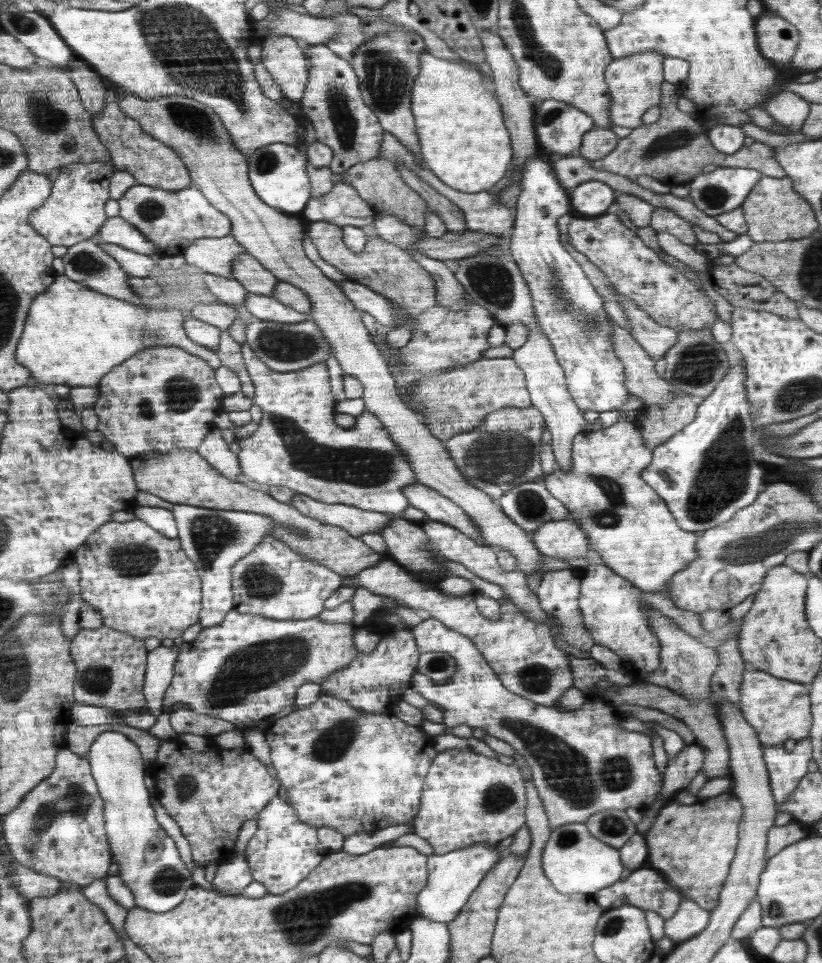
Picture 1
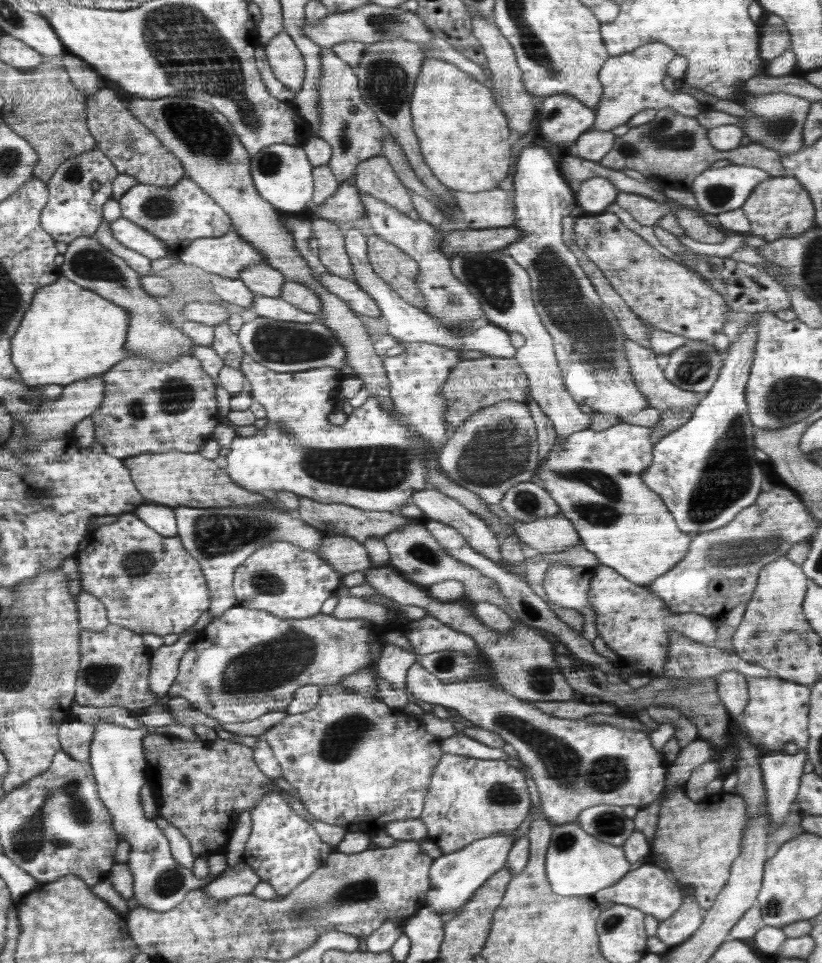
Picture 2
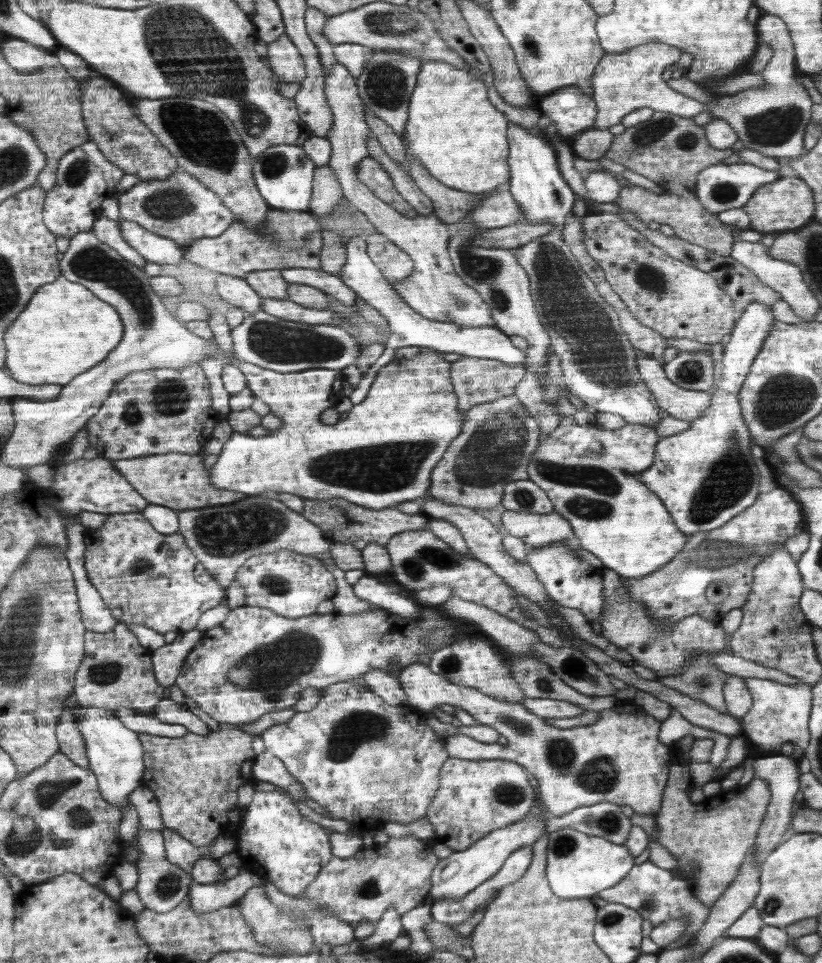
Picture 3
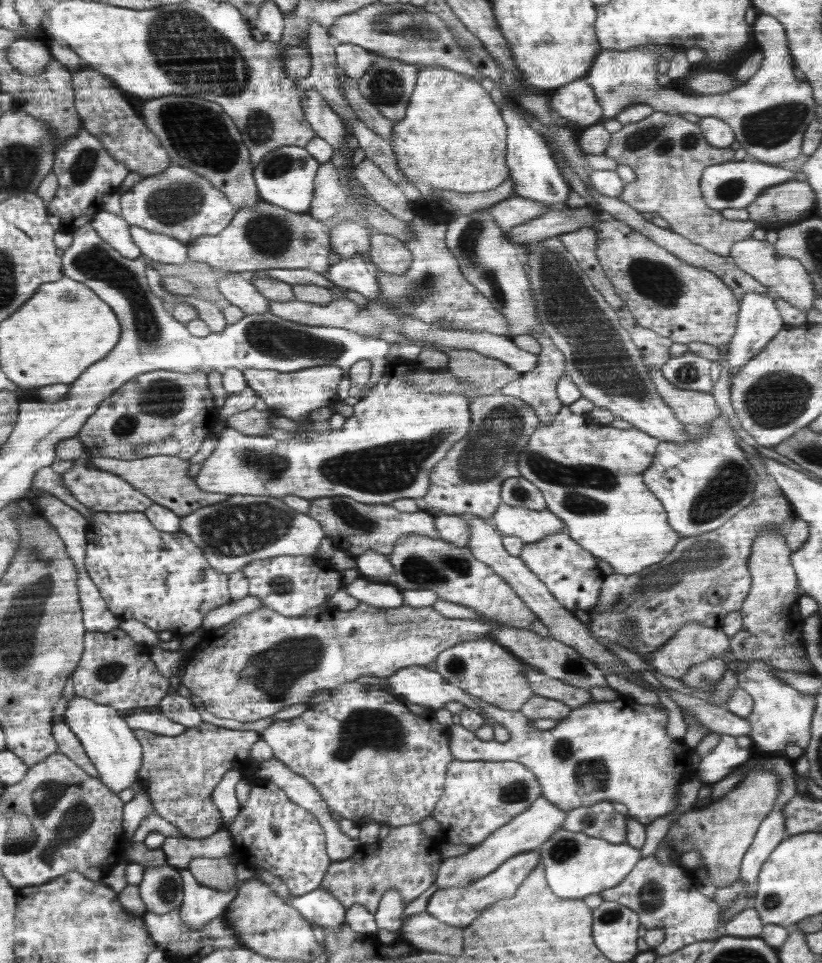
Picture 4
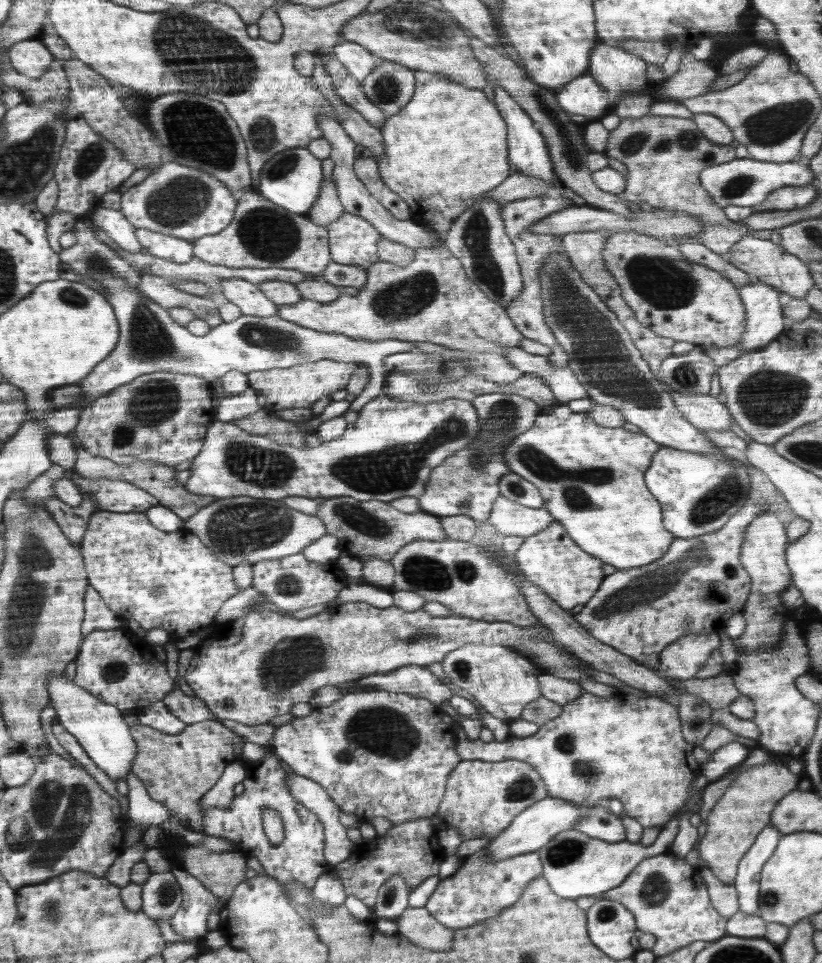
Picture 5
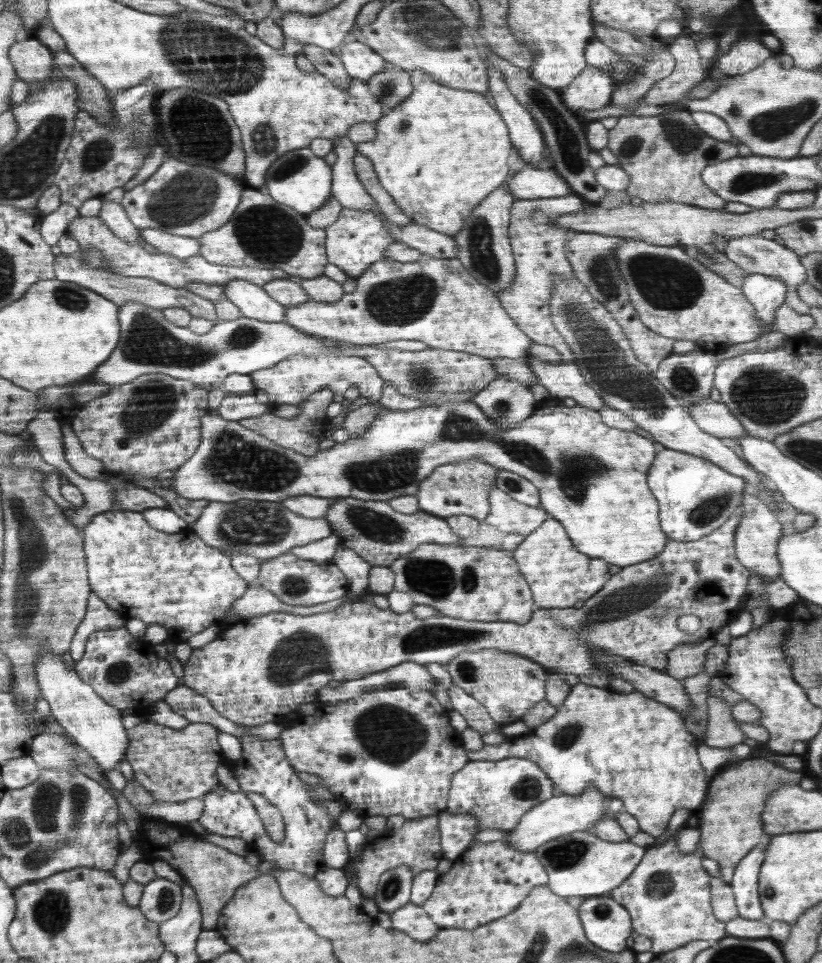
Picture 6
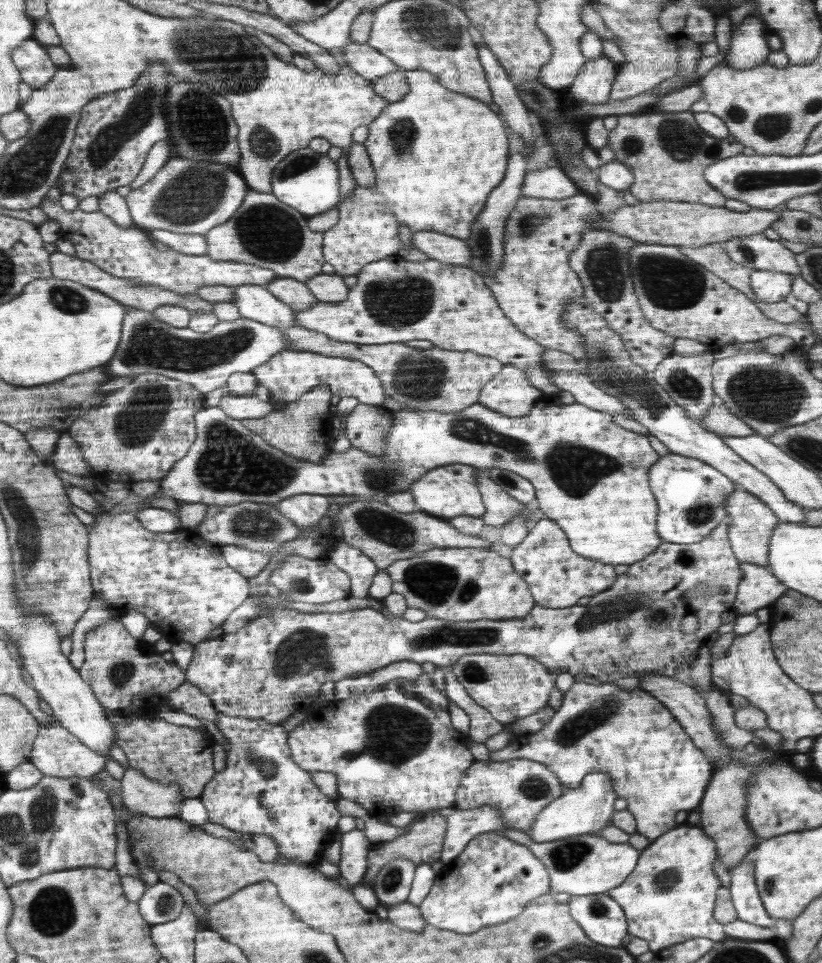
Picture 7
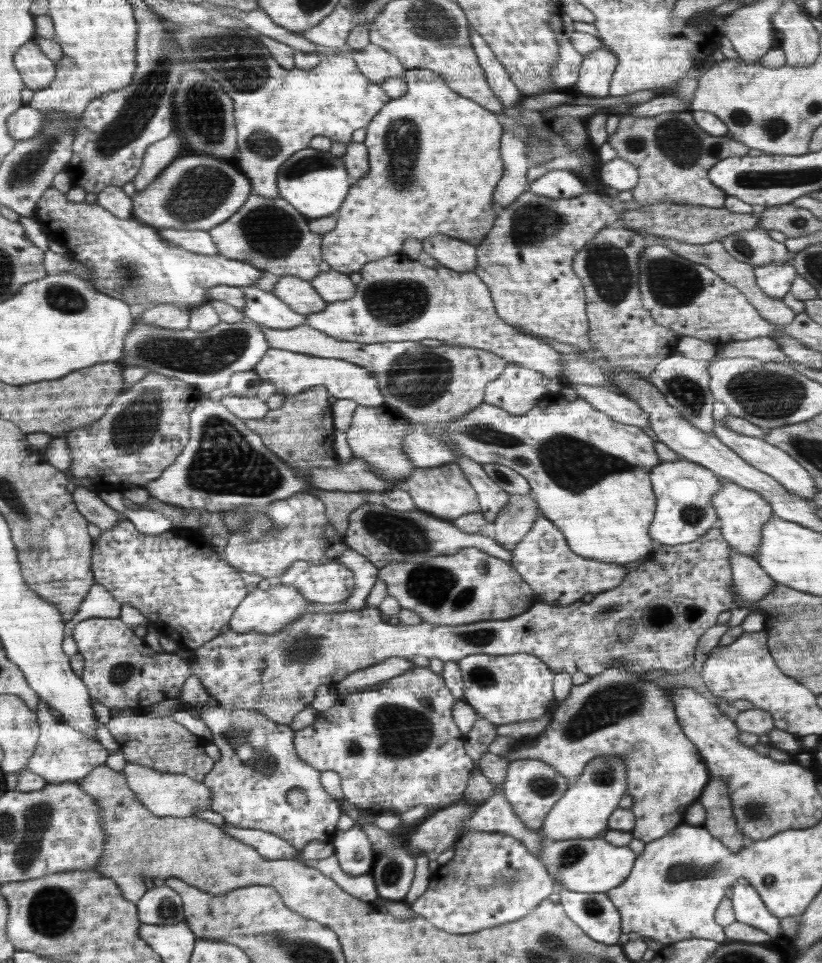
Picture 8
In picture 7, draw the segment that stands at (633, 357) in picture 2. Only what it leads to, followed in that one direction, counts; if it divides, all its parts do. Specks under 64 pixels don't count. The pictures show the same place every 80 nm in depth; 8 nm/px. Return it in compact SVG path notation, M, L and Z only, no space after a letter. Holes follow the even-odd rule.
M724 404L719 406L711 406L710 410L704 418L701 418L700 424L708 431L716 433L718 436L734 436L739 437L750 436L755 433L755 430L734 416L728 407Z

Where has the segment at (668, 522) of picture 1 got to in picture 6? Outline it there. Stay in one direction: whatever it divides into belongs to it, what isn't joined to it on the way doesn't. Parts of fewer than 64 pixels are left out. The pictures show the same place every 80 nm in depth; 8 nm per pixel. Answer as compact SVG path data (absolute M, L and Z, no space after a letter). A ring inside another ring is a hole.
M352 354L294 355L269 369L254 371L250 376L256 390L266 390L270 402L278 404L300 405L322 389L344 394L351 386L357 386L360 396L368 398L379 413L366 432L344 443L336 443L330 449L319 450L314 456L278 446L273 440L262 438L257 432L254 434L254 431L234 432L230 430L230 422L218 420L217 410L206 413L201 421L201 444L193 456L176 469L172 487L184 498L209 501L191 527L208 546L230 558L240 553L266 561L288 553L295 546L322 540L333 533L324 517L304 518L294 514L283 505L286 498L310 495L333 500L352 497L363 501L389 501L399 496L415 495L420 482L429 478L434 469L466 458L477 458L496 468L512 471L537 486L539 506L565 528L574 548L586 556L602 558L610 565L627 567L654 558L670 540L660 526L659 502L647 485L647 472L654 462L656 445L634 431L607 426L597 410L582 405L538 407L525 421L509 429L501 429L472 401L391 410L379 401L385 380L378 376L377 370L366 359Z

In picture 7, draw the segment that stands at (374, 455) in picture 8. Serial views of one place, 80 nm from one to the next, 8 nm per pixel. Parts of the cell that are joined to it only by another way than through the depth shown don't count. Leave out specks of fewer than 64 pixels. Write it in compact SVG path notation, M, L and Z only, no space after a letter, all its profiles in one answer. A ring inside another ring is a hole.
M358 403L355 409L346 417L342 434L348 438L351 446L359 448L370 454L383 454L385 452L385 436L393 424L393 413L383 406L372 406Z

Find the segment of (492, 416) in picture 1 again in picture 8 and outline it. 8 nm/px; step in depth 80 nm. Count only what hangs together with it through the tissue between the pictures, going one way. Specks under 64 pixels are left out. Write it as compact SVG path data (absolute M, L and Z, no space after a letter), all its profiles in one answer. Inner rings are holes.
M506 363L502 374L486 385L484 403L513 415L526 414L548 392L545 380L547 377L538 371ZM457 462L429 469L416 469L404 481L402 488L410 494L416 509L433 513L441 519L453 520L462 516L462 514L480 511L476 491L466 481L466 477L464 477L464 473Z

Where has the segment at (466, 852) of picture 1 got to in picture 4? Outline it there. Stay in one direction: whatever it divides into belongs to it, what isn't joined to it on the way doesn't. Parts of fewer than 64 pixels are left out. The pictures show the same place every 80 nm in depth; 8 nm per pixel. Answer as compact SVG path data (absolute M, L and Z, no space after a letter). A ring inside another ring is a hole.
M542 795L539 796L526 812L494 831L486 837L486 840L474 845L473 849L470 849L465 855L443 859L434 883L438 885L438 889L465 887L471 885L472 881L493 873L498 865L506 862L515 854L520 854L524 850L538 850L539 846L544 844L557 830L560 830L562 823L566 821L567 812L558 809Z

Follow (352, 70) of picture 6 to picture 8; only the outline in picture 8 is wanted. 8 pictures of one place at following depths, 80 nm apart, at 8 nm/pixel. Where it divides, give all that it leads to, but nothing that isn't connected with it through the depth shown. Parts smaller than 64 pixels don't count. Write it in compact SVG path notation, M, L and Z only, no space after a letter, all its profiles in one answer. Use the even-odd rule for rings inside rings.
M372 43L362 50L351 49L349 54L356 60L358 70L379 85L387 78L400 76L406 71L398 58Z

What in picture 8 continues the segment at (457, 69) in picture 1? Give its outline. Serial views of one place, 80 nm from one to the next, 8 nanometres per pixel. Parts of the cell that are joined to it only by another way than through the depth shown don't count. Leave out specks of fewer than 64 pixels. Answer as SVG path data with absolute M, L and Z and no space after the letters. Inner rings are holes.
M407 69L402 75L407 84L406 94L403 94L400 98L390 99L390 102L387 102L380 109L380 112L366 127L366 136L363 143L366 145L369 156L369 171L349 189L348 197L342 204L341 209L336 213L336 227L324 236L322 244L324 260L330 265L331 269L348 276L360 272L366 265L374 261L400 253L404 241L408 238L416 238L416 240L422 242L424 238L442 234L462 240L478 248L480 241L484 239L484 235L494 227L494 208L496 207L492 206L492 196L500 176L503 175L503 164L500 158L500 138L503 129L500 126L500 122L498 122L498 116L495 112L482 108L477 102L472 102L469 98L454 92L442 80L442 77L434 71L428 69Z

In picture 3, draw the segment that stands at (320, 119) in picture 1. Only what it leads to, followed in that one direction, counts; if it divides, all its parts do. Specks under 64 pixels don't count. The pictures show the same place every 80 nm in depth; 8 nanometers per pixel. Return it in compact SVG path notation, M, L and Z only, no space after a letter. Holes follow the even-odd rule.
M336 61L326 75L324 84L326 98L333 114L333 125L326 136L331 142L331 157L327 165L337 176L343 196L350 203L352 210L364 213L374 232L405 250L414 262L414 272L404 282L390 284L391 287L412 310L418 311L424 318L462 327L496 327L490 307L484 299L476 290L462 282L460 276L454 272L448 252L450 236L445 224L435 215L404 217L392 209L392 206L378 199L357 177L357 165L369 156L367 140L372 134L368 122L365 121L368 110L358 94L356 77L350 74L343 64Z

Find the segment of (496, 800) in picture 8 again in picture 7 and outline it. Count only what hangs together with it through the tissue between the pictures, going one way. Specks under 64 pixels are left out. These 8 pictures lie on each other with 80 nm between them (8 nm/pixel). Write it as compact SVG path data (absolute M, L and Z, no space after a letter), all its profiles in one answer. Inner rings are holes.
M490 805L479 806L470 810L440 810L438 815L446 818L445 839L441 857L439 858L444 864L454 860L463 850L463 848L474 838L477 834L484 834L487 832L494 832L494 830L502 830L502 818L500 812L496 807Z

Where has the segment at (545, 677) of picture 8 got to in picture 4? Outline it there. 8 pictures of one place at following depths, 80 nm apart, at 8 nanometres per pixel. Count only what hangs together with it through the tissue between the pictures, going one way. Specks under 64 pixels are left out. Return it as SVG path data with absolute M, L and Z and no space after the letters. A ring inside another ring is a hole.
M491 638L460 642L438 655L436 672L450 684L468 692L468 695L490 702L490 705L508 711L518 711L532 698L532 690L522 675L524 662Z

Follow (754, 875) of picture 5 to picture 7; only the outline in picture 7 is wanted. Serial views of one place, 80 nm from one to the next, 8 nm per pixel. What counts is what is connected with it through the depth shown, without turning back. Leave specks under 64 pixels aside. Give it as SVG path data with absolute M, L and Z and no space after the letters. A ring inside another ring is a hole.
M741 862L731 875L731 899L737 918L744 922L773 928L774 919L766 912L755 883L753 862Z

